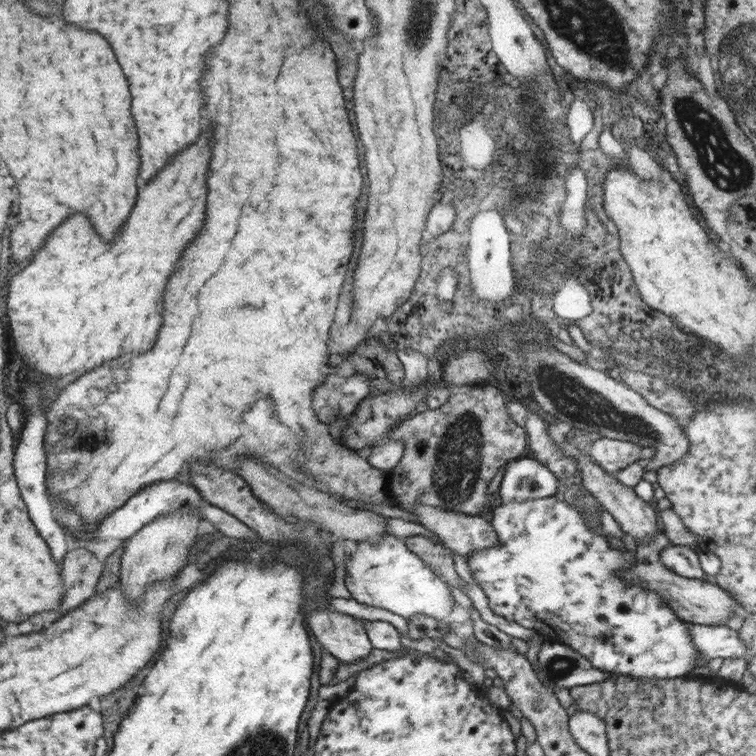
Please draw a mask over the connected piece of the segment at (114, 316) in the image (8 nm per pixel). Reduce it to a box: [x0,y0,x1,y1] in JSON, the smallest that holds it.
[6,134,212,378]

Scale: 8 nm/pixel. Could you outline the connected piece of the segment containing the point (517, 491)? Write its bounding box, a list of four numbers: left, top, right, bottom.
[499,457,558,502]

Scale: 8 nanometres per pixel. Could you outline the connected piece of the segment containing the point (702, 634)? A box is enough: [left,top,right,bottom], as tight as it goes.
[690,625,747,663]

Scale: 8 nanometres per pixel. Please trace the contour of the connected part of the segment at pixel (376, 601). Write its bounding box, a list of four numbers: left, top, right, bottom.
[346,533,454,620]

